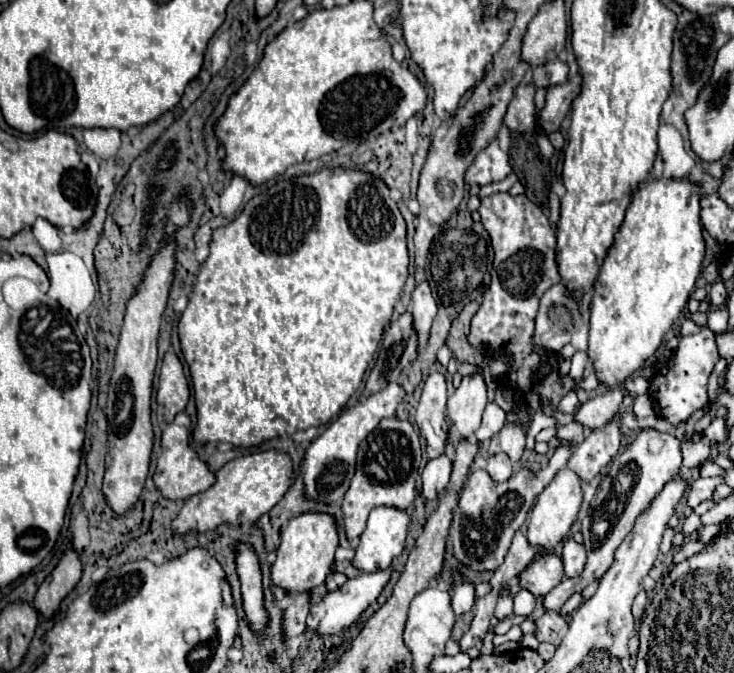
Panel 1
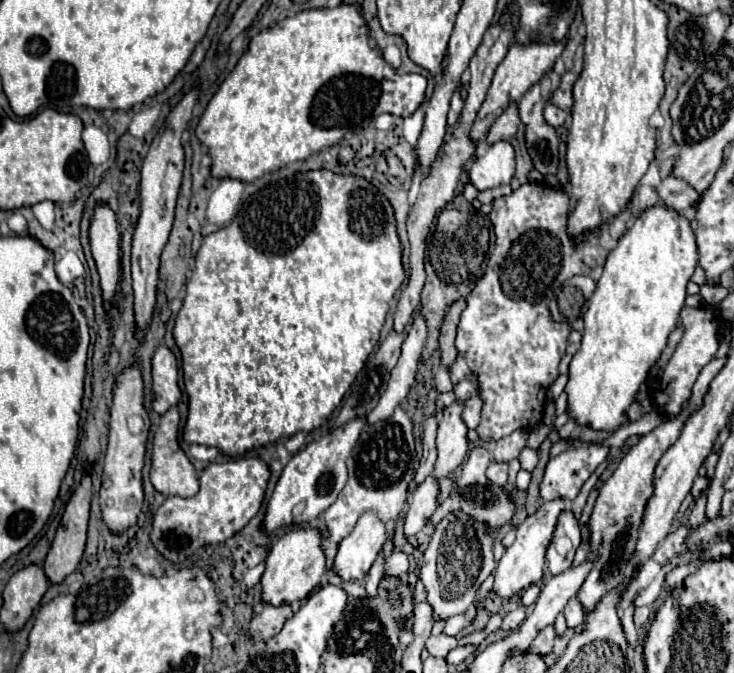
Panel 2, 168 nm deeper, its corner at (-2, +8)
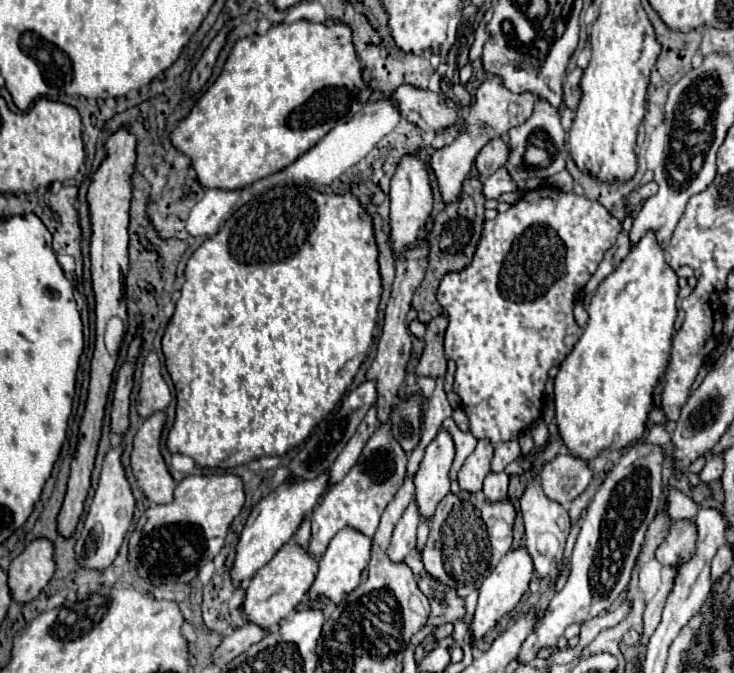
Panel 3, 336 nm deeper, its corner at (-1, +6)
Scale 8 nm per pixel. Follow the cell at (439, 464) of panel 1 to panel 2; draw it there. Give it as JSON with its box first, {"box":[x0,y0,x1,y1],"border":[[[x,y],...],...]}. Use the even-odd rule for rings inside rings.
{"box":[405,475,441,535],"border":[[[435,475],[425,477],[425,481],[417,485],[417,489],[411,497],[407,519],[405,519],[405,535],[415,535],[425,525],[425,521],[435,513],[439,485],[441,483]]]}

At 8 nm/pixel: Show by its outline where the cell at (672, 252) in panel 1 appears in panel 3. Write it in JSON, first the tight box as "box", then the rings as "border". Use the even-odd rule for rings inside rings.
{"box":[554,233,678,463],"border":[[[646,233],[646,237],[642,237],[642,241],[614,269],[614,273],[598,285],[588,305],[588,325],[574,349],[560,363],[558,375],[554,379],[558,433],[572,457],[590,463],[602,451],[620,451],[644,435],[648,413],[652,411],[652,393],[660,377],[664,375],[670,359],[676,321],[676,299],[678,277],[674,269],[666,265],[664,249],[654,241],[652,233]]]}

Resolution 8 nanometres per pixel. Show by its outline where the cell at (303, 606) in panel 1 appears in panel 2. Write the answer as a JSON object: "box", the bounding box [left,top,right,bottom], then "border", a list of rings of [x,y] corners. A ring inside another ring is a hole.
{"box":[249,601,295,643],"border":[[[283,601],[279,607],[267,607],[251,621],[249,639],[255,643],[269,641],[283,629],[285,621],[289,621],[293,615],[295,615],[295,609],[289,601]]]}

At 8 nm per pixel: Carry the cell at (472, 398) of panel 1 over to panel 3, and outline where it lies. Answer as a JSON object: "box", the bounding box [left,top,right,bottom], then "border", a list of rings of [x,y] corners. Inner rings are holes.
{"box":[414,431,454,519],"border":[[[440,431],[436,439],[424,449],[424,457],[420,461],[420,469],[414,475],[416,489],[416,505],[418,513],[426,519],[432,519],[436,505],[450,493],[450,477],[448,471],[454,461],[454,441],[448,431]]]}

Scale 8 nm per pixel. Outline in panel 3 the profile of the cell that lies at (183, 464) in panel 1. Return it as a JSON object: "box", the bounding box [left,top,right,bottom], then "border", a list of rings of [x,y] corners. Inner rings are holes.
{"box":[130,411,174,503],"border":[[[162,411],[152,413],[136,431],[134,447],[130,453],[130,467],[138,487],[152,503],[166,503],[174,497],[174,479],[170,477],[166,463],[160,455],[160,435],[166,415]]]}

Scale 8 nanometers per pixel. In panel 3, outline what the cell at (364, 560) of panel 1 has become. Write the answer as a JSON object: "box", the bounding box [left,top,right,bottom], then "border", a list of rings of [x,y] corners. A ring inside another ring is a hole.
{"box":[308,529,372,605],"border":[[[342,529],[338,531],[328,549],[324,551],[324,555],[320,557],[320,569],[316,573],[316,579],[308,591],[310,599],[318,599],[318,597],[326,597],[330,599],[332,603],[340,605],[350,591],[354,591],[358,585],[360,585],[360,575],[362,571],[366,569],[366,561],[370,557],[370,545],[372,545],[372,539],[358,533],[356,529]]]}

